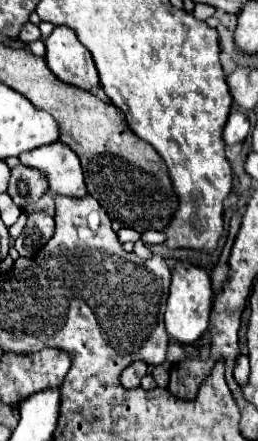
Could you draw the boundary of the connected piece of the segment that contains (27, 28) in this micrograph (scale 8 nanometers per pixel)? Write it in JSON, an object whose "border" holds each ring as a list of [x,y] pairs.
{"border":[[[27,22],[27,24],[23,26],[21,34],[19,34],[19,40],[31,44],[31,42],[35,42],[35,40],[43,40],[43,36],[41,36],[41,30],[39,30],[33,22]]]}

